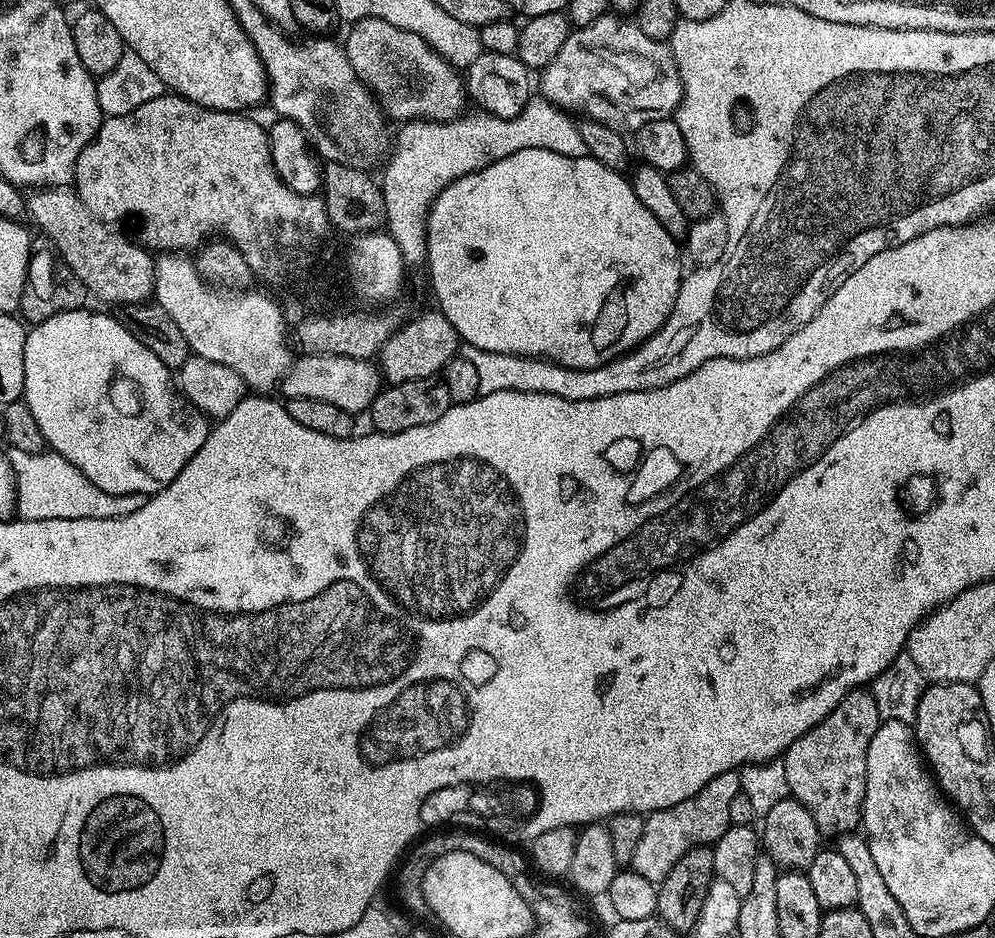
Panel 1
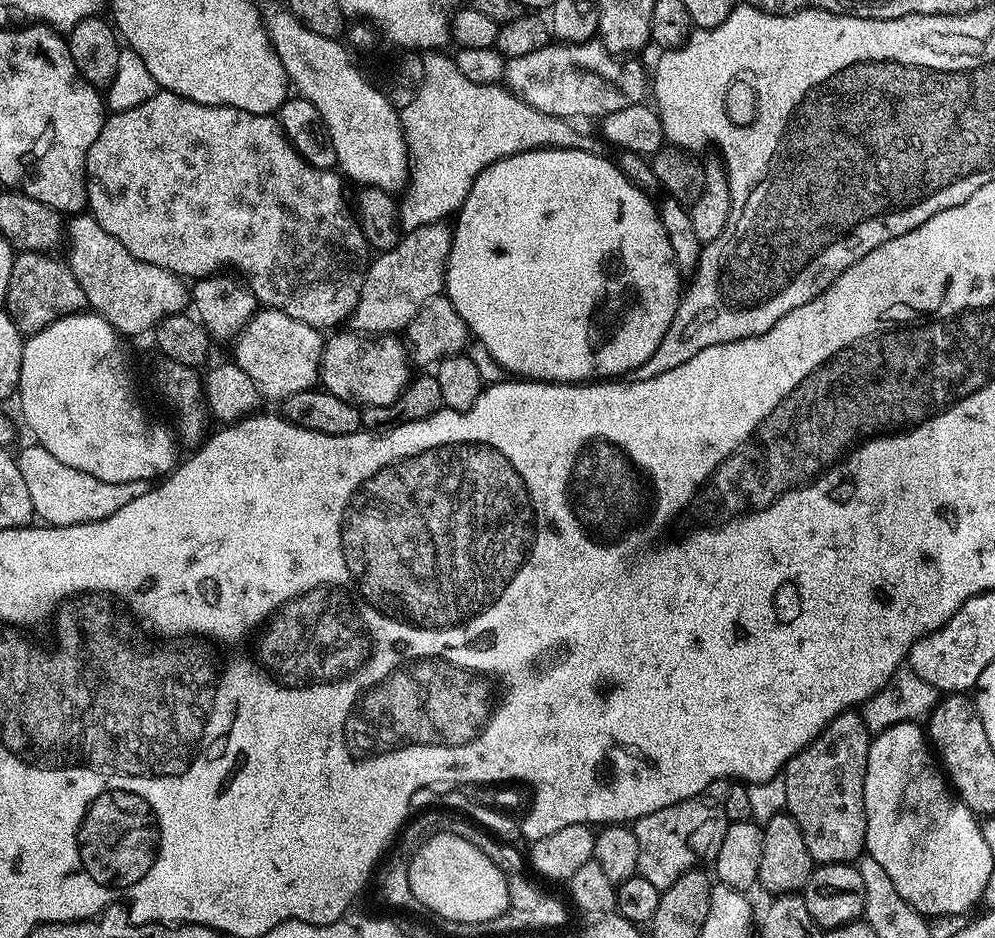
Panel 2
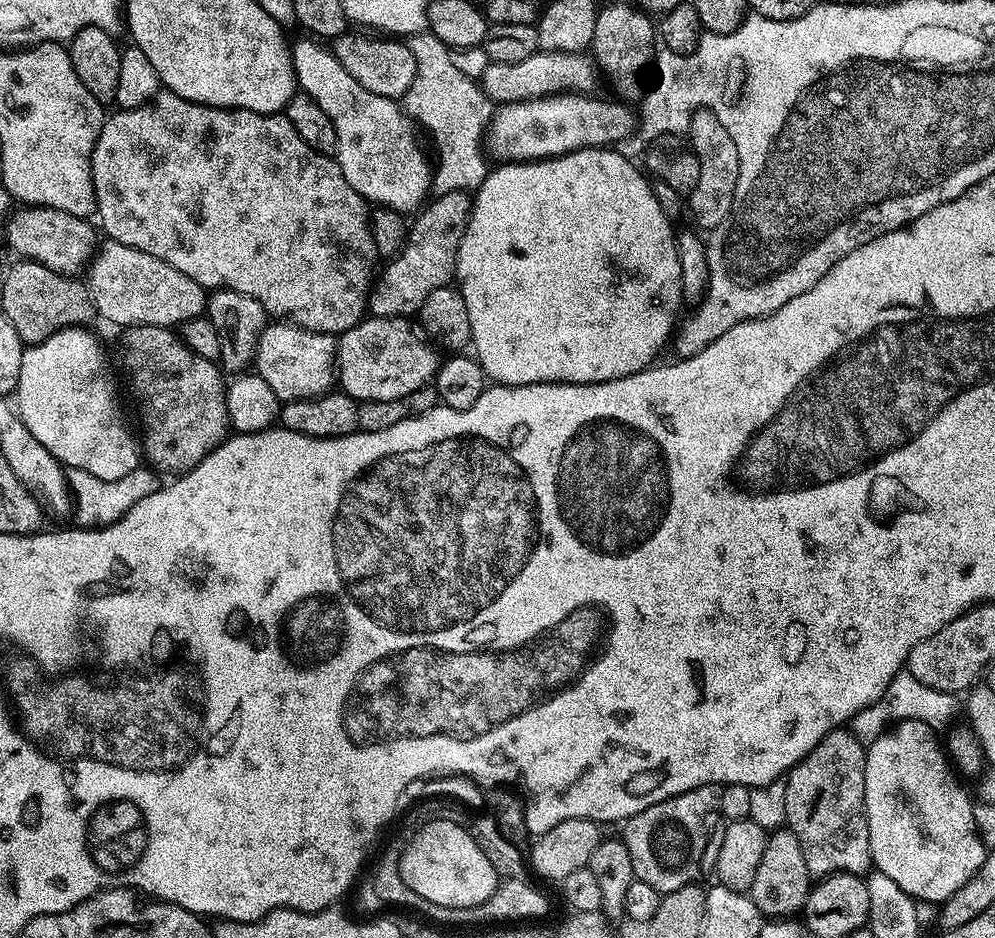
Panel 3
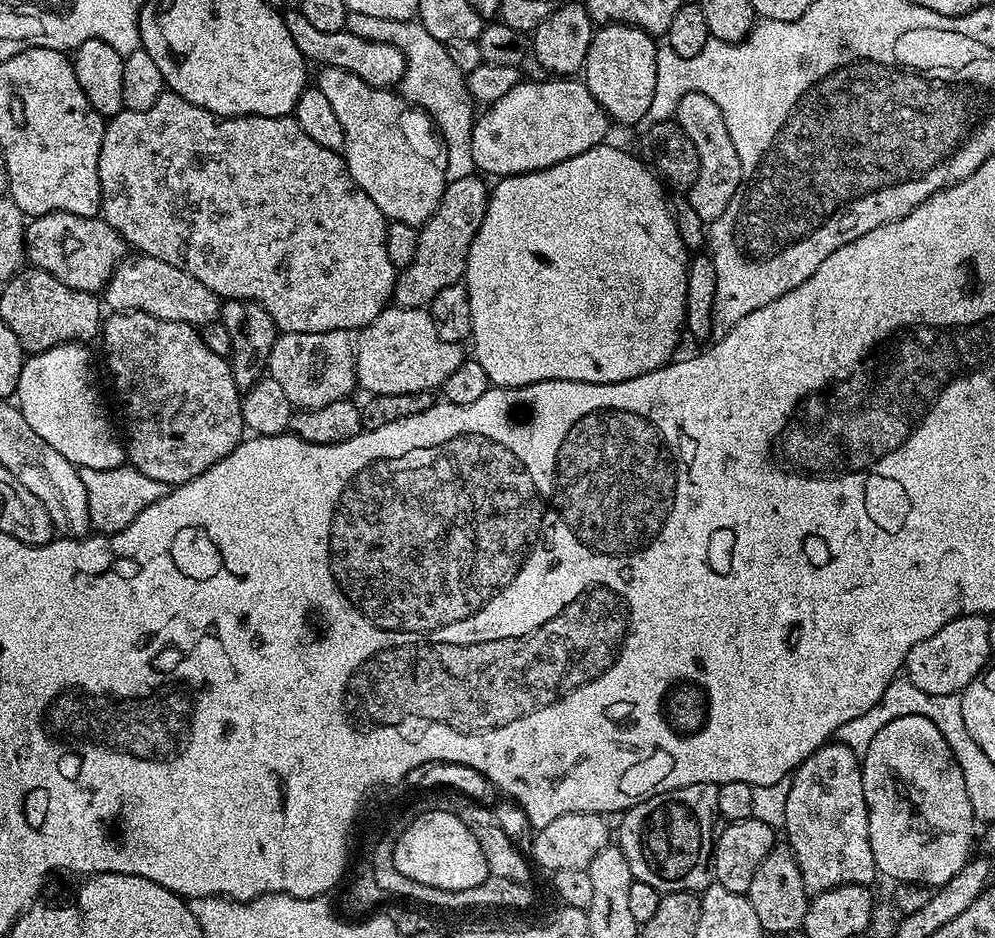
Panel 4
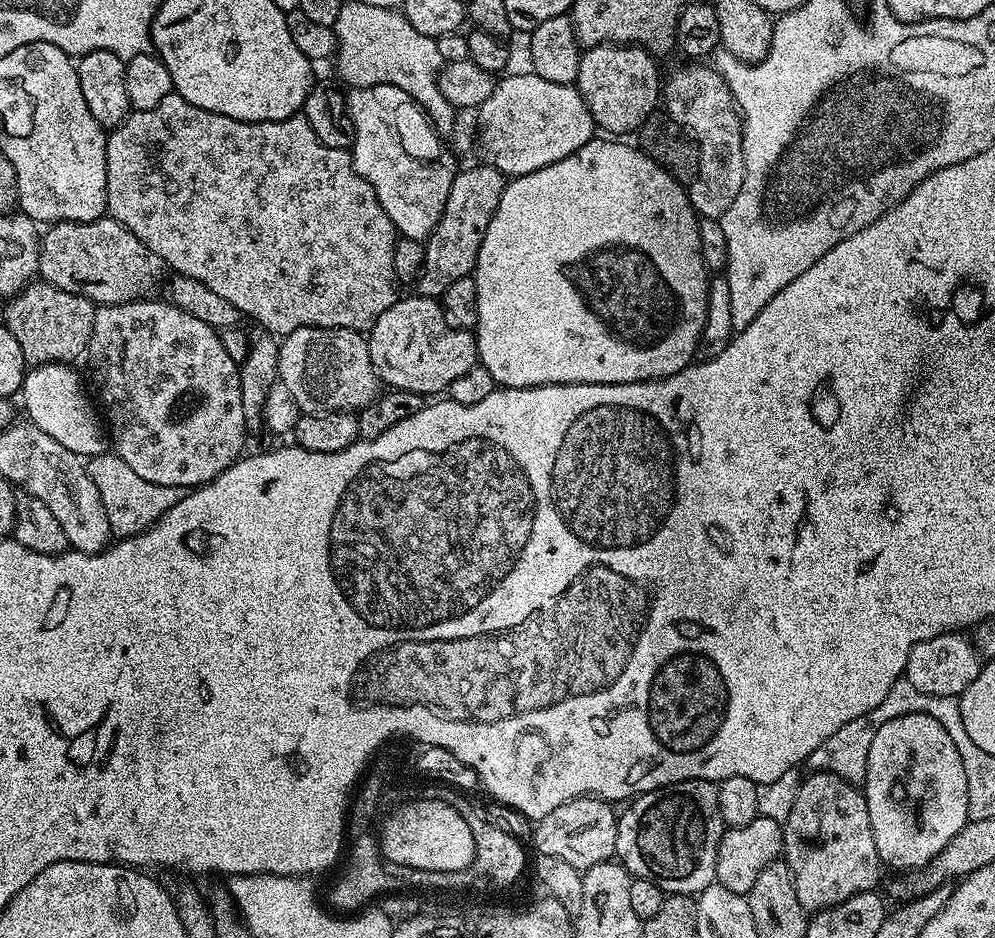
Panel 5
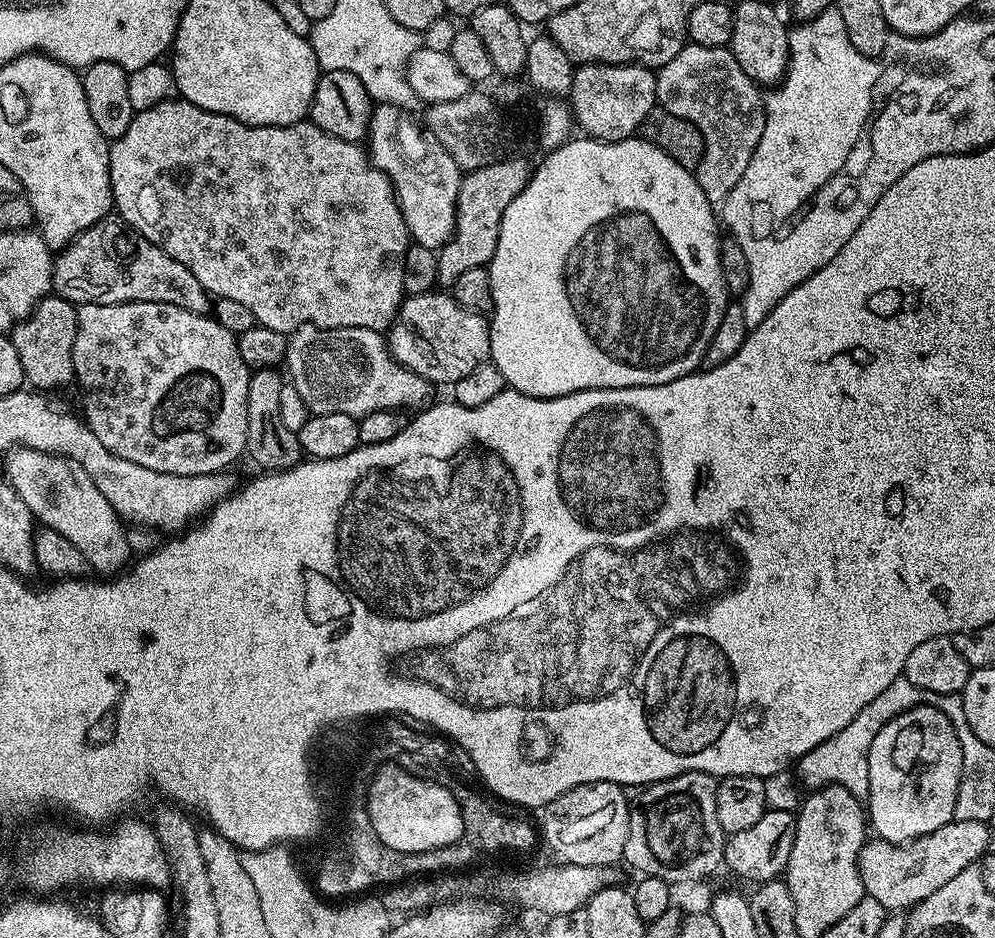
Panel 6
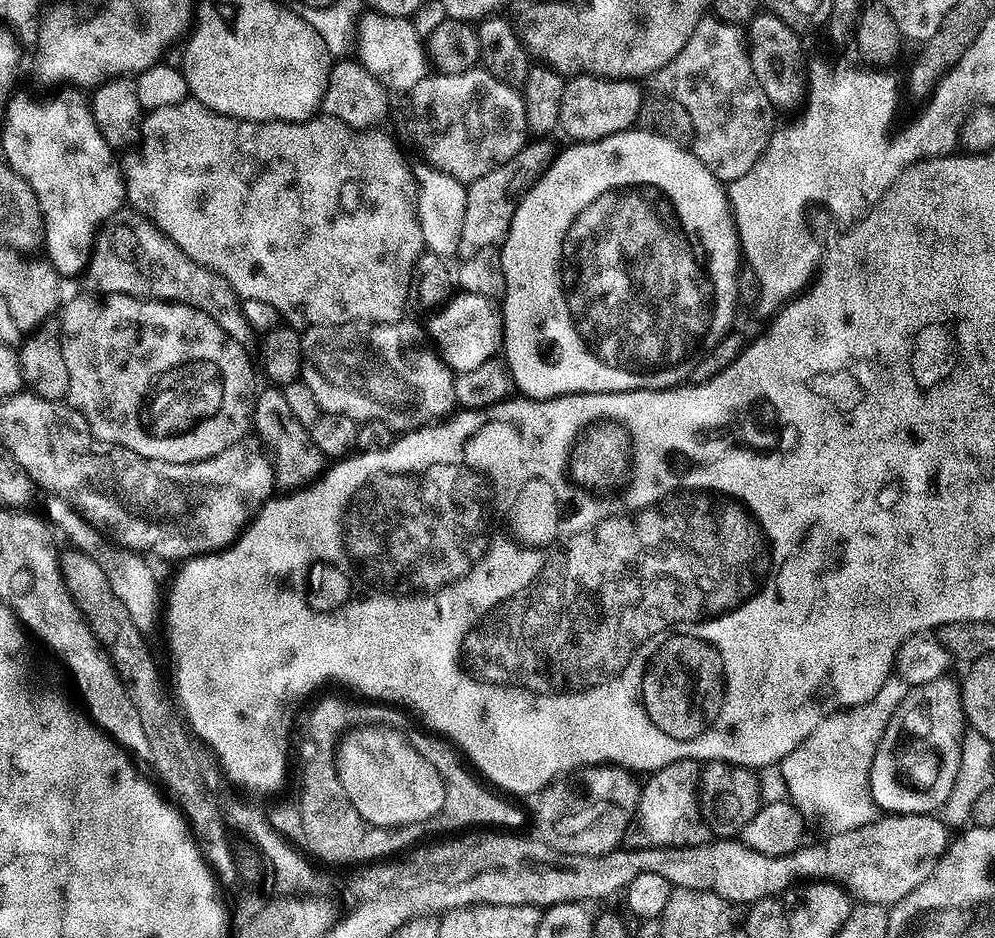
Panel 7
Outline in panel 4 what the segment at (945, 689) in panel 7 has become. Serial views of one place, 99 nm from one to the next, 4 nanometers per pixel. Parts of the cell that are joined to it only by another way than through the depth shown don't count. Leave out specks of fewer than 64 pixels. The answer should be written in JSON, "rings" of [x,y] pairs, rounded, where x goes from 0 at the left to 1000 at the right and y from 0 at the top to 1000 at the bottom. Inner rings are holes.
{"rings":[[[898,765],[886,774],[866,808],[866,838],[874,872],[874,906],[878,906],[880,929],[885,935],[944,945],[955,940],[967,923],[975,920],[979,871],[971,846],[971,833],[951,787],[947,787],[947,778],[943,778],[935,765]]]}

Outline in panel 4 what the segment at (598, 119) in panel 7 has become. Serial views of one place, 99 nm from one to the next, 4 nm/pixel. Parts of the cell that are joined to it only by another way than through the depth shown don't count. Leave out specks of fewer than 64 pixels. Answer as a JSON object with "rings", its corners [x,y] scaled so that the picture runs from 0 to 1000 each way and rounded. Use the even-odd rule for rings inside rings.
{"rings":[[[608,26],[596,33],[585,84],[612,129],[639,132],[650,125],[661,87],[660,50],[660,44],[652,34],[638,30],[636,26]]]}

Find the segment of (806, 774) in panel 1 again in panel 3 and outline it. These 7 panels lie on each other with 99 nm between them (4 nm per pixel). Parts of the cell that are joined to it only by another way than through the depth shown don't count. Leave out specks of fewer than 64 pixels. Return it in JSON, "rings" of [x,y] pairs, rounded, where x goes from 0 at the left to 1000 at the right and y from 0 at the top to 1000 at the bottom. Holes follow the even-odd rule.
{"rings":[[[845,774],[836,777],[830,783],[830,787],[826,787],[826,791],[822,791],[822,795],[818,795],[818,800],[814,800],[814,804],[810,804],[810,808],[806,808],[800,813],[790,825],[790,881],[798,889],[802,889],[802,899],[806,901],[806,912],[810,914],[810,928],[817,936],[827,936],[836,934],[839,930],[853,930],[855,934],[864,934],[871,931],[877,924],[876,907],[874,906],[874,881],[870,872],[870,859],[868,852],[870,851],[870,795],[857,780],[851,775]]]}

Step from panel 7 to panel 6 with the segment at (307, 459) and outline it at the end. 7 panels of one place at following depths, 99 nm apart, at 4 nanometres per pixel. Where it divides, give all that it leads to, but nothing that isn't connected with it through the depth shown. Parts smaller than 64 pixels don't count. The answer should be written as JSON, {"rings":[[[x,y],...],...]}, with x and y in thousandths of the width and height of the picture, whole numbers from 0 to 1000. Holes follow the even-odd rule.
{"rings":[[[258,392],[249,402],[251,416],[247,420],[247,458],[249,488],[253,488],[261,501],[285,502],[303,494],[302,468],[298,462],[288,457],[279,438],[286,402],[276,392]]]}

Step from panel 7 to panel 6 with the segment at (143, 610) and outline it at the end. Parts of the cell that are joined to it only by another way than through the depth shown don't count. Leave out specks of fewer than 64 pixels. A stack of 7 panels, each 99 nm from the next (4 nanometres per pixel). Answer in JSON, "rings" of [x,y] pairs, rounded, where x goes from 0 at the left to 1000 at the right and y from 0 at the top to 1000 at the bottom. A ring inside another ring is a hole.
{"rings":[[[14,478],[4,487],[3,511],[8,513],[18,531],[30,539],[33,551],[43,562],[58,565],[58,569],[78,582],[93,611],[112,616],[130,604],[129,595],[134,588],[128,581],[126,555],[121,553],[115,539],[103,531],[103,522],[94,518],[90,505],[86,505],[78,493],[69,486],[55,486],[33,478]]]}

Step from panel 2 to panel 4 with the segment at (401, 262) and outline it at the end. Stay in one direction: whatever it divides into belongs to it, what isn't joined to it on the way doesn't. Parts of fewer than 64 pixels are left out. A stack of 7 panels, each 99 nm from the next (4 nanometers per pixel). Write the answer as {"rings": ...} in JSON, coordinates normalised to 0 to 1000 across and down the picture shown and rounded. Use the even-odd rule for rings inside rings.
{"rings":[[[475,186],[468,190],[451,192],[447,196],[440,224],[436,224],[436,228],[427,239],[421,240],[420,267],[416,267],[416,279],[401,287],[394,310],[397,327],[426,328],[433,325],[440,309],[448,309],[448,305],[456,305],[465,300],[472,262],[484,241],[484,232],[488,232],[490,223],[492,200],[481,190],[483,191],[481,187]]]}

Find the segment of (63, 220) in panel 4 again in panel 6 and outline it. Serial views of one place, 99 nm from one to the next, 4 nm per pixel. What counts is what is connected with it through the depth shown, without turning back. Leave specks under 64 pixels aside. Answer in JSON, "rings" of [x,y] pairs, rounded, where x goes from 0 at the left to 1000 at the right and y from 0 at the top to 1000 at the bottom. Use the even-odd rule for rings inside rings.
{"rings":[[[106,232],[90,241],[53,276],[52,311],[77,326],[163,322],[183,326],[183,330],[192,333],[208,334],[211,328],[209,310],[183,279],[175,279],[171,271],[155,262],[120,232]]]}

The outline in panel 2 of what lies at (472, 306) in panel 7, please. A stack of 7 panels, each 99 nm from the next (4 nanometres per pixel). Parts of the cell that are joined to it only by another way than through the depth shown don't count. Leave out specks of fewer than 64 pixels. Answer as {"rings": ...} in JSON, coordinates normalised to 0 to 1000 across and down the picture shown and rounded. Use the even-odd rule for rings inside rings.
{"rings":[[[353,352],[339,353],[326,364],[322,383],[321,413],[348,429],[366,435],[392,433],[406,419],[412,404],[412,385],[408,372],[397,357],[372,359]]]}

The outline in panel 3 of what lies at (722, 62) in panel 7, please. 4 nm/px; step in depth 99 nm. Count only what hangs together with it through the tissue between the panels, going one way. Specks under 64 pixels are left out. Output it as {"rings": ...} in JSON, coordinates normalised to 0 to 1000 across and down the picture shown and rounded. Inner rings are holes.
{"rings":[[[711,117],[702,119],[695,126],[694,145],[693,157],[702,168],[704,184],[702,186],[702,198],[697,198],[697,203],[690,206],[691,222],[695,225],[696,232],[705,239],[703,240],[705,244],[720,245],[736,229],[742,198],[742,160],[738,151],[734,151],[734,143],[730,143],[726,130],[722,130],[722,126]]]}

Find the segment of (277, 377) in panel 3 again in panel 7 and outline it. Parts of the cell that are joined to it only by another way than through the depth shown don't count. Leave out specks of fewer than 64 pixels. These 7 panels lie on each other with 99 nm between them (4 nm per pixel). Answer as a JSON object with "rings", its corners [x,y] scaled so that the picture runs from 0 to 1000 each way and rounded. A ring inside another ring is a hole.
{"rings":[[[410,344],[333,345],[305,351],[302,404],[316,420],[323,440],[348,441],[359,450],[388,450],[405,463],[437,452],[459,434],[454,393],[447,391],[437,374],[417,371],[422,354]]]}

